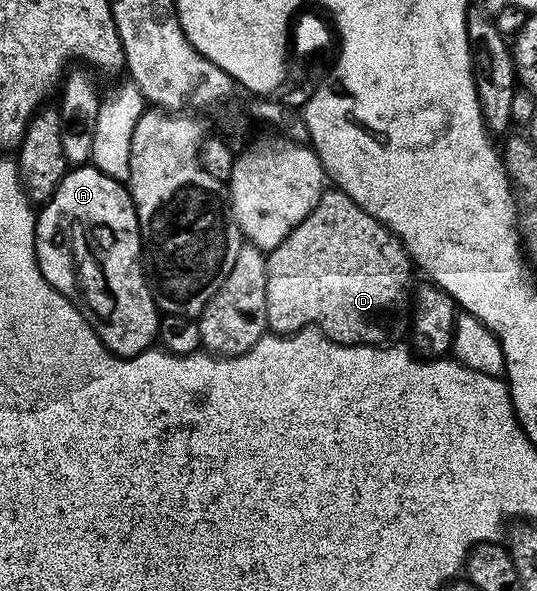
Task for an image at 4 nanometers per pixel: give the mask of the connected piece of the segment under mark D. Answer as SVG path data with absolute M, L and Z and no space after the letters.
M338 188L324 189L321 200L315 205L313 212L309 212L309 216L305 216L305 220L301 220L301 224L297 224L297 228L293 228L293 232L289 232L289 236L285 236L285 240L281 240L281 244L277 244L277 248L267 254L267 279L265 280L267 329L270 333L284 335L295 334L299 330L314 328L326 334L327 337L332 338L334 342L340 342L342 346L377 346L386 343L388 341L386 338L390 334L395 337L392 339L402 339L399 337L403 333L405 335L408 333L409 311L413 306L411 270L413 271L411 255L403 247L402 240L390 228L383 225L373 216L369 216L369 212L365 212L365 208L357 205L344 190Z

